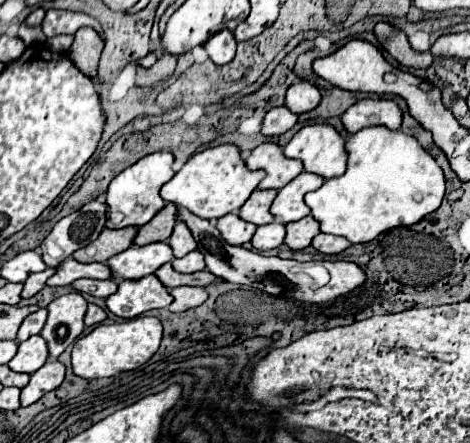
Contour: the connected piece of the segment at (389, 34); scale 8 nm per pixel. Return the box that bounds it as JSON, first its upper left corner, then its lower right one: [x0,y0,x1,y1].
[375,23,433,69]

